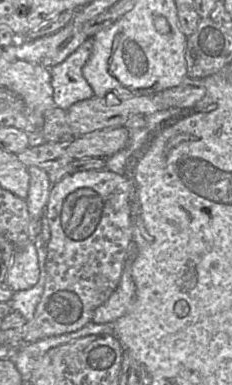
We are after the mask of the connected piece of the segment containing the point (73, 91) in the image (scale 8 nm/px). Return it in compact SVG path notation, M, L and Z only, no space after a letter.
M93 37L86 38L64 61L49 68L52 76L53 99L57 107L67 110L76 102L95 96L82 73L92 49Z

